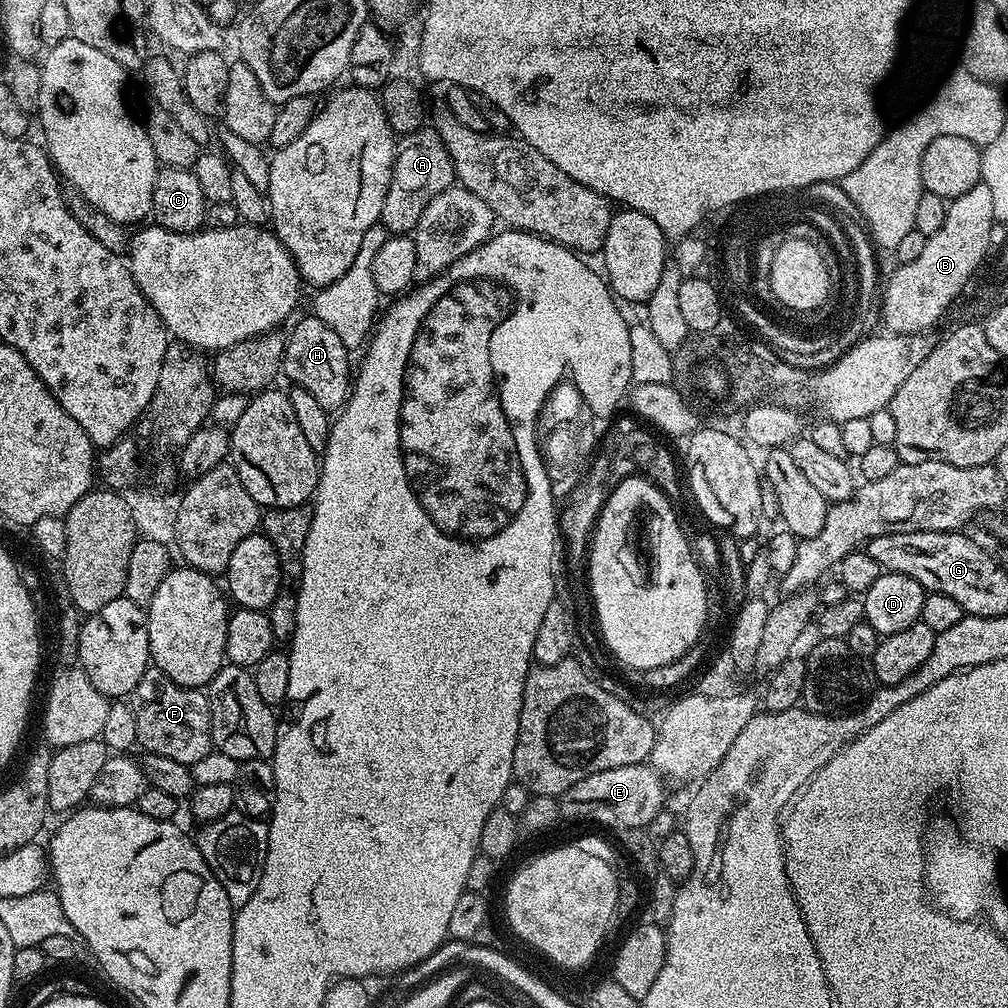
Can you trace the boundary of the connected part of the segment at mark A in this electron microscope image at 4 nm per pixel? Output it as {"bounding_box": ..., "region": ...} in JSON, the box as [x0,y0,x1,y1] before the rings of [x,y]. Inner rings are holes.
{"bounding_box":[379,126,456,234],"region":[[[425,126],[408,136],[400,136],[396,149],[396,161],[392,164],[392,180],[388,183],[379,223],[390,234],[408,234],[413,231],[430,198],[453,187],[456,171],[450,154],[435,127]]]}

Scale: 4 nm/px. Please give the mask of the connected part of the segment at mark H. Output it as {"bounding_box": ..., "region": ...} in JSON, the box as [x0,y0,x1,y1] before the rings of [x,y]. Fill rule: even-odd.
{"bounding_box":[282,314,350,414],"region":[[[314,314],[307,315],[293,326],[292,333],[287,333],[282,372],[285,377],[288,375],[292,379],[291,383],[295,387],[310,390],[310,394],[318,401],[318,406],[322,406],[322,410],[336,414],[348,403],[350,395],[350,372],[348,376],[350,350],[342,342],[342,338],[338,338],[338,334],[334,334],[334,330],[330,330],[330,326],[326,326],[326,322],[322,322]]]}

